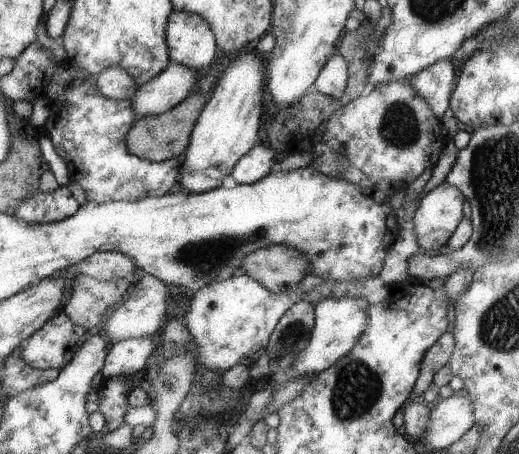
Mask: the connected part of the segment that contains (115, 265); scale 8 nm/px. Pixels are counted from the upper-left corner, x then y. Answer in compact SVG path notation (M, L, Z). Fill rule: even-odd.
M100 251L78 263L75 269L99 281L115 283L126 279L131 281L136 272L136 264L128 255L114 251Z

